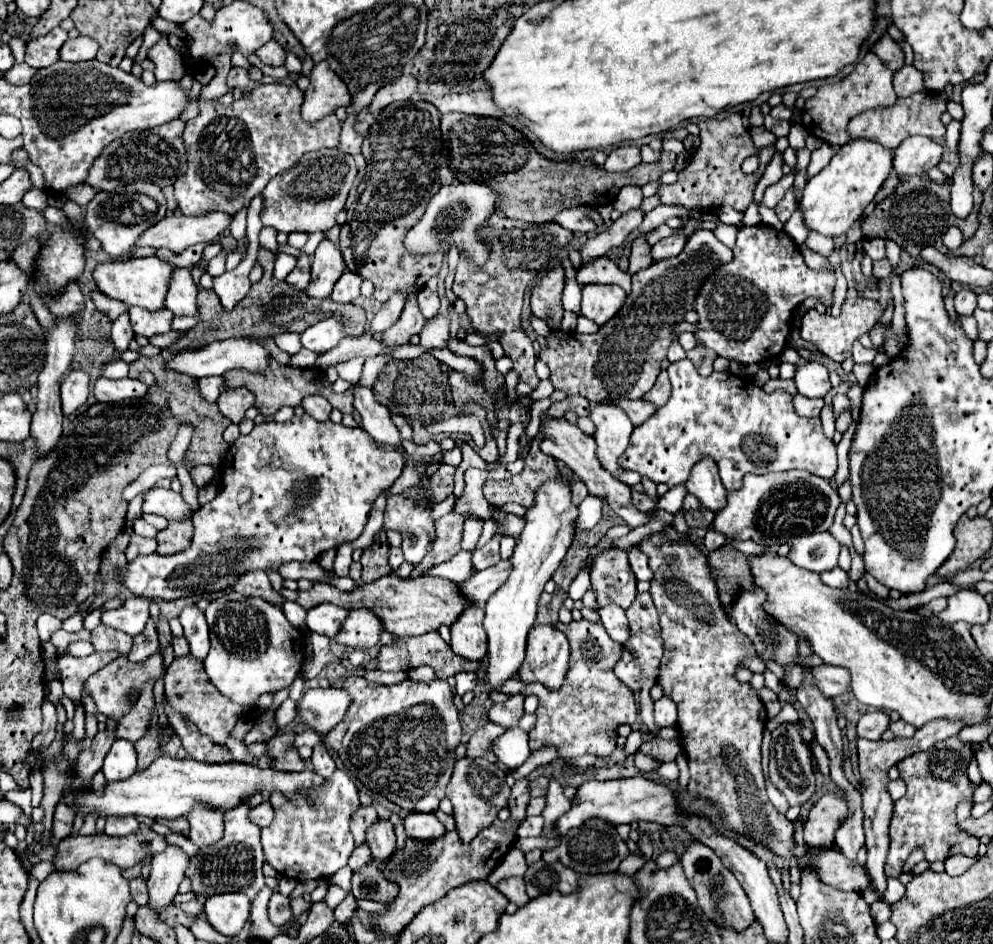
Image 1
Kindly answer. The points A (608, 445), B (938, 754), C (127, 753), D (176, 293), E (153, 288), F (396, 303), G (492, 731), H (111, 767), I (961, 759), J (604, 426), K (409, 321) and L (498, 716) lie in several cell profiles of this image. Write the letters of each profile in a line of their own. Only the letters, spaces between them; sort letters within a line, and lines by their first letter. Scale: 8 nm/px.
A J
B I
C H
D
E
F
G
K
L

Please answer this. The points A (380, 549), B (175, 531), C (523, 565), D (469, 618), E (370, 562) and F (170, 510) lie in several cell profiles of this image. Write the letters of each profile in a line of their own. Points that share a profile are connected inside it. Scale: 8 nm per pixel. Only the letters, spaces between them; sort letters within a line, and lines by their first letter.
A E
B
C
D
F

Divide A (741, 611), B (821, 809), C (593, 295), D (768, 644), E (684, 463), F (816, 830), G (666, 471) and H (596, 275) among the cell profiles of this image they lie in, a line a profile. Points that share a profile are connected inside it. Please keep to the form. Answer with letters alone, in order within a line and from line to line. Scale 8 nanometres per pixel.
A D
B F
C
E G
H

